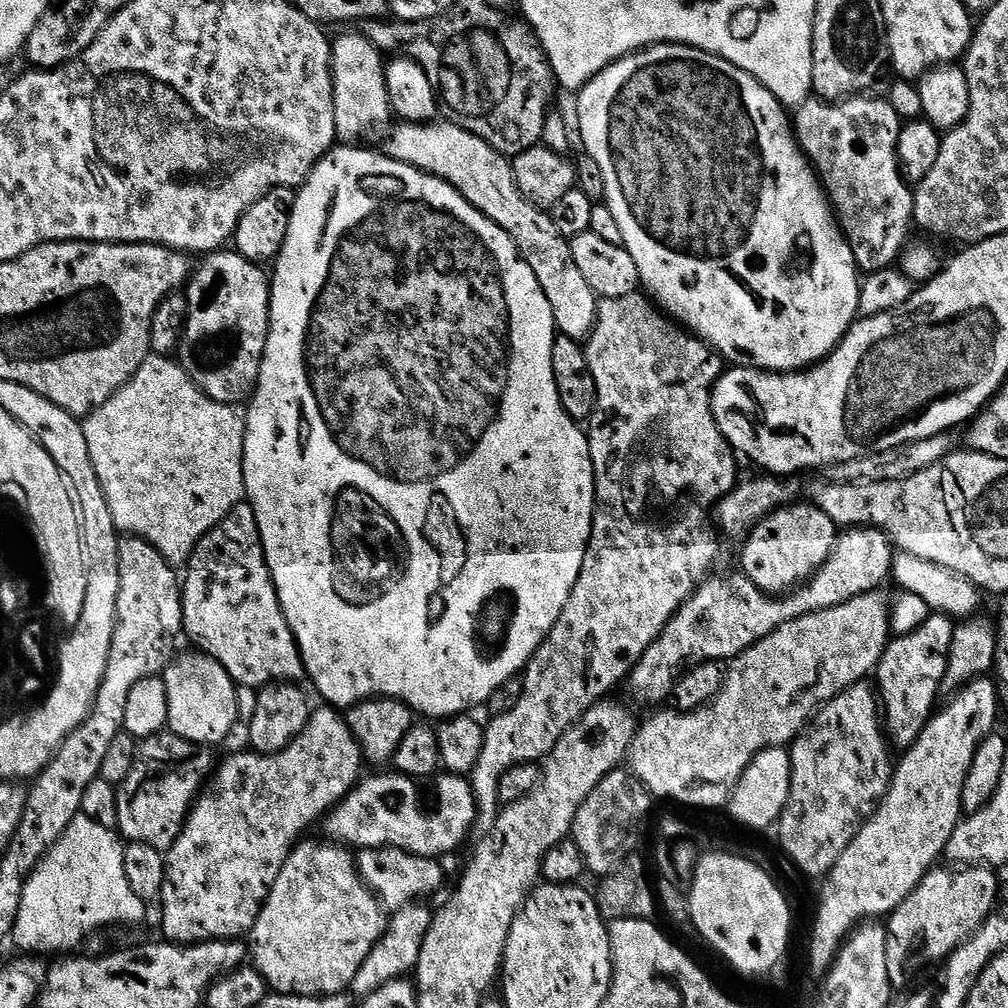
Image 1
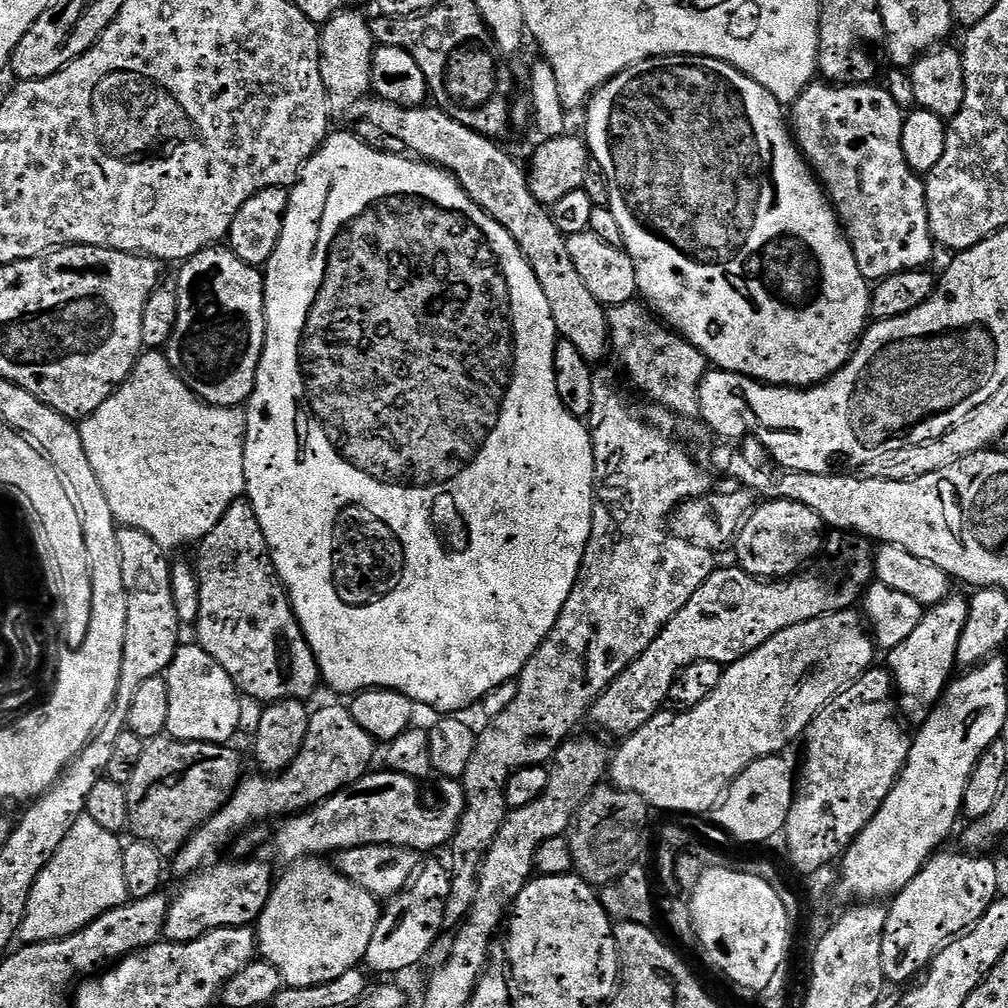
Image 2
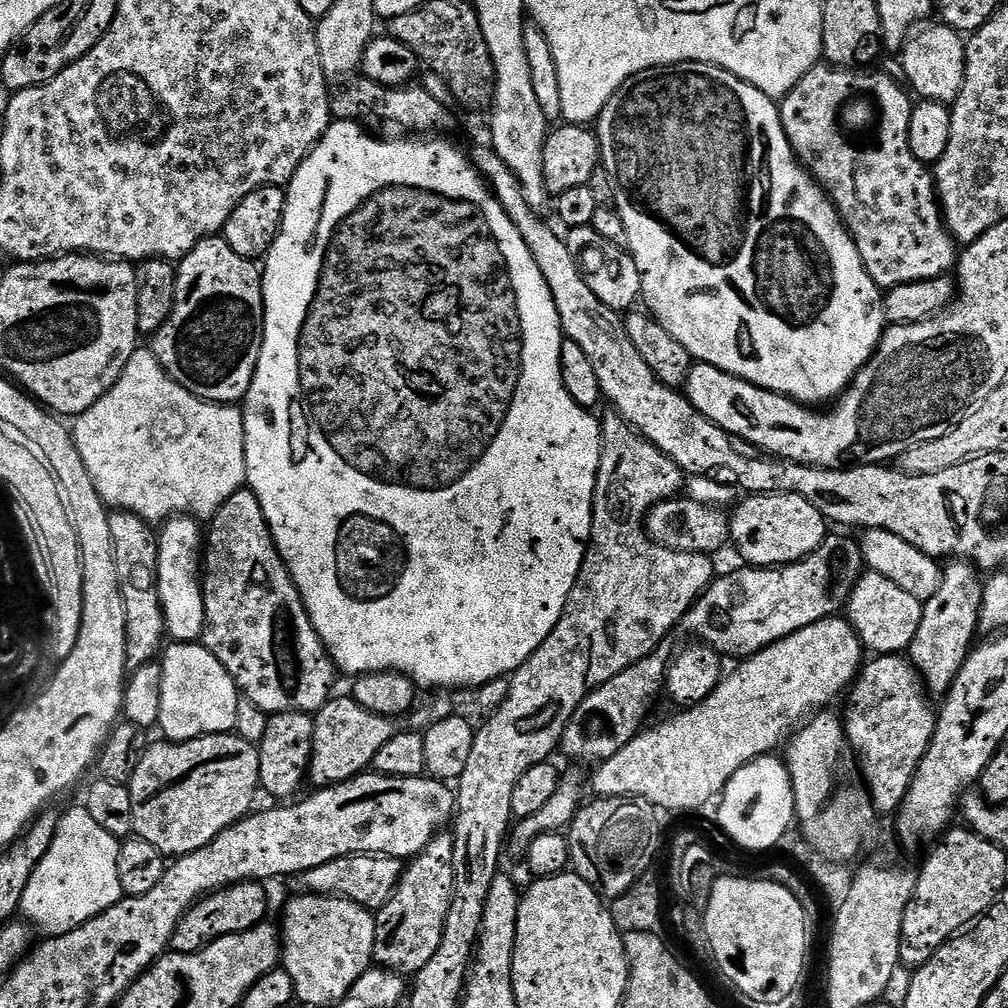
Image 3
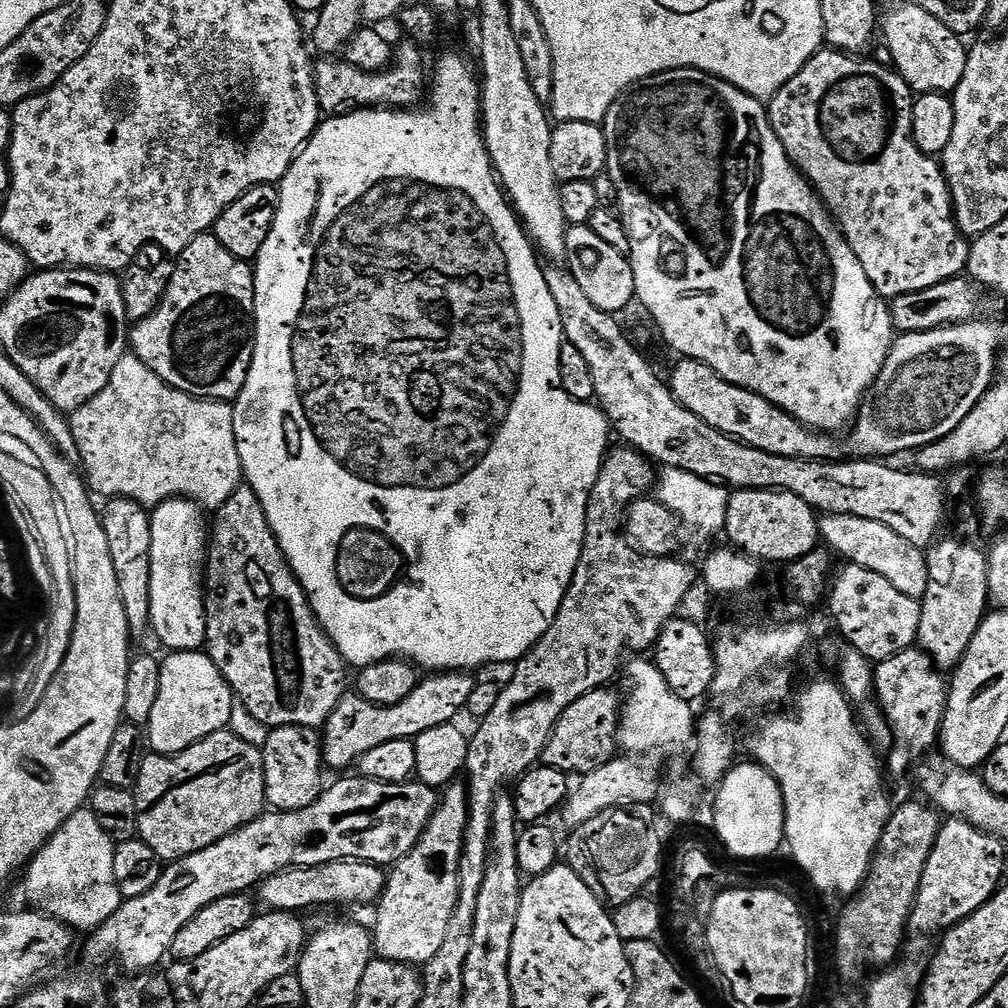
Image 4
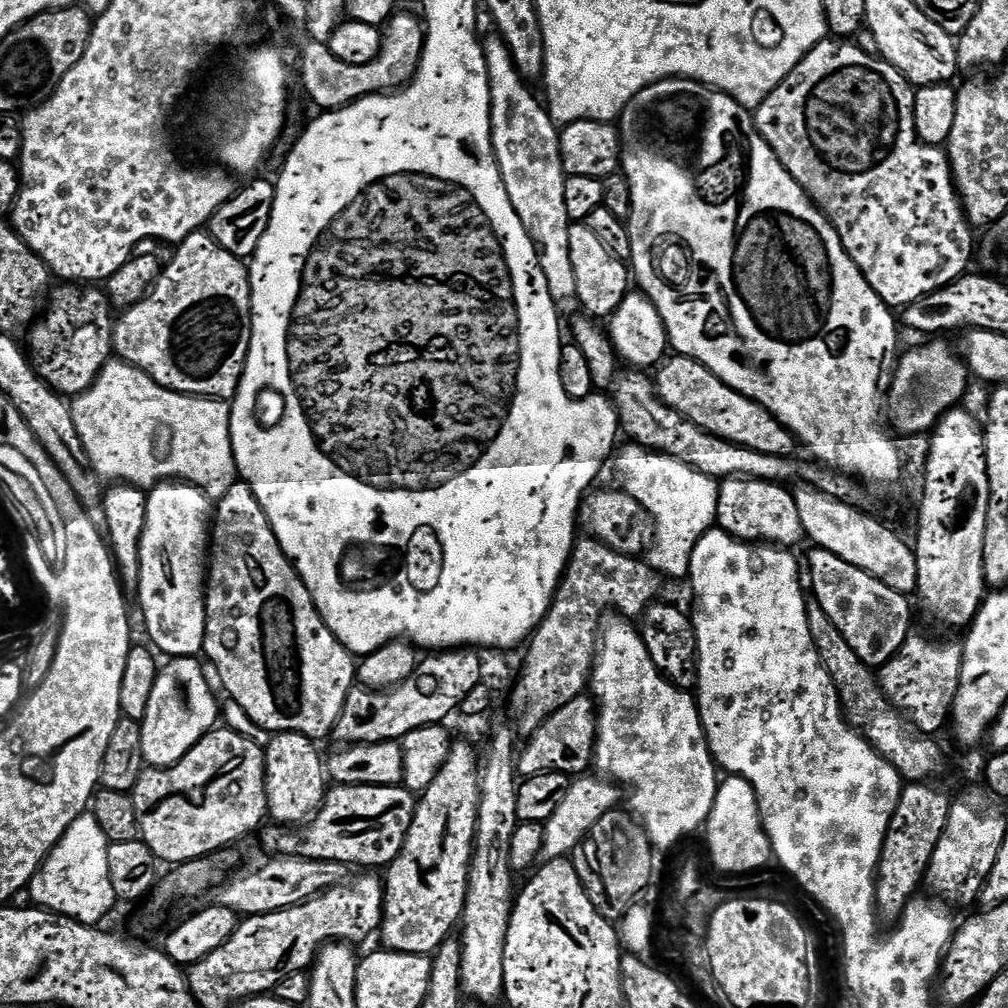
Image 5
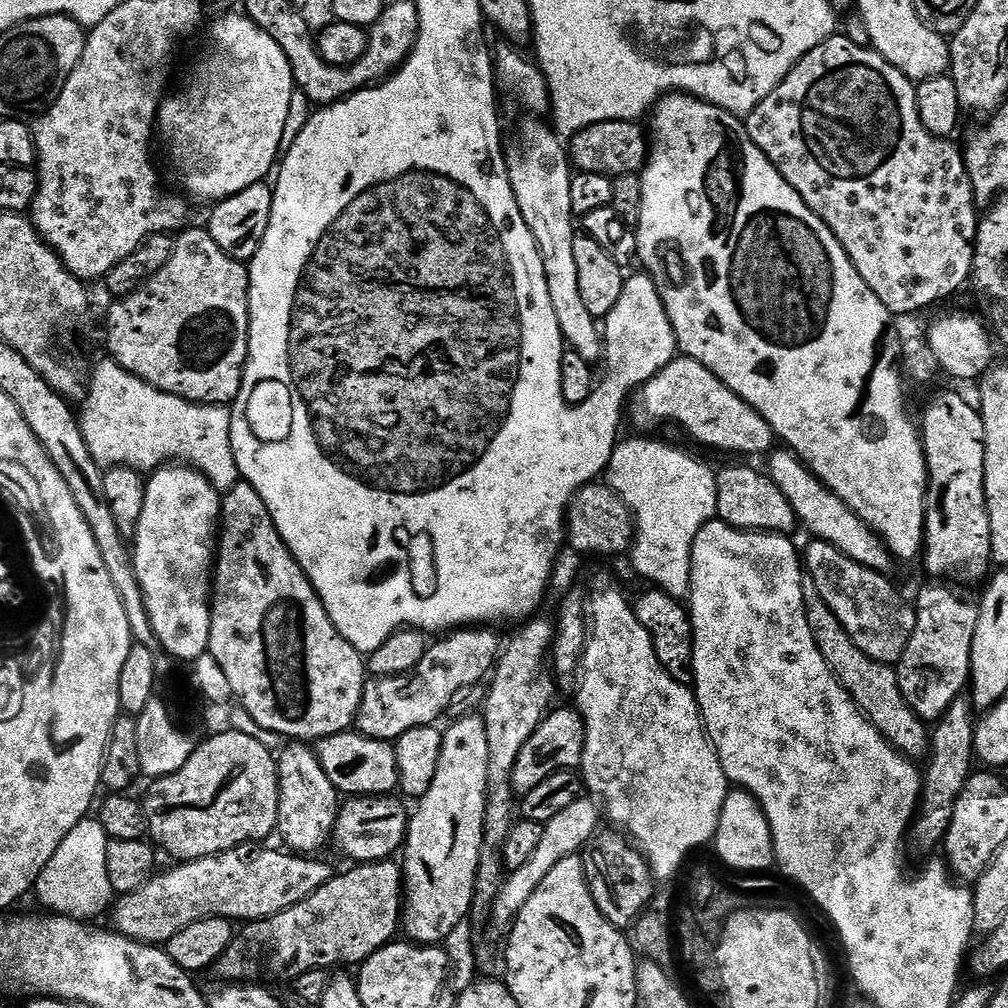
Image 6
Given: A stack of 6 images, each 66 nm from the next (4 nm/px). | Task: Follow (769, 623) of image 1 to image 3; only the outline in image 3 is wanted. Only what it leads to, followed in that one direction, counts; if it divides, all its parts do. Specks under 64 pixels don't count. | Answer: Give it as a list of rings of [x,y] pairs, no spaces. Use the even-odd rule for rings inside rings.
[[[829,534],[824,537],[818,550],[793,564],[785,564],[782,568],[740,566],[737,572],[728,572],[725,576],[717,575],[708,585],[708,589],[692,603],[692,609],[684,616],[682,628],[692,635],[693,641],[708,645],[719,652],[721,657],[747,658],[806,626],[814,626],[814,622],[843,613],[848,603],[848,595],[861,575],[862,557],[859,543],[855,539],[847,540],[844,536]],[[661,646],[637,664],[631,664],[626,670],[614,674],[610,682],[586,694],[586,698],[574,710],[560,738],[559,751],[564,751],[572,760],[581,760],[584,764],[592,764],[591,766],[599,766],[614,758],[614,754],[618,754],[622,746],[626,746],[640,735],[640,723],[643,722],[652,699],[658,694],[661,695],[664,674],[668,671],[668,661],[673,655],[673,649]]]

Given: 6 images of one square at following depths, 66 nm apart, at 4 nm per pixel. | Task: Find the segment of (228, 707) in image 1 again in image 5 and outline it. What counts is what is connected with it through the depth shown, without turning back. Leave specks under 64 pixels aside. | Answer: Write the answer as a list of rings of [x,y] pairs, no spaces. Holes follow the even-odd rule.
[[[178,656],[167,661],[168,665],[161,667],[159,671],[156,673],[156,681],[154,682],[154,691],[150,693],[150,703],[146,705],[146,714],[144,715],[144,719],[140,721],[140,729],[142,730],[142,754],[144,755],[144,763],[149,768],[169,768],[170,766],[174,766],[177,762],[185,756],[185,754],[190,751],[194,745],[196,745],[201,738],[211,732],[213,728],[217,727],[218,721],[216,720],[220,716],[220,704],[216,701],[216,692],[217,689],[214,687],[212,689],[212,684],[208,681],[208,676],[204,673],[205,665],[201,663],[201,661],[194,656]]]

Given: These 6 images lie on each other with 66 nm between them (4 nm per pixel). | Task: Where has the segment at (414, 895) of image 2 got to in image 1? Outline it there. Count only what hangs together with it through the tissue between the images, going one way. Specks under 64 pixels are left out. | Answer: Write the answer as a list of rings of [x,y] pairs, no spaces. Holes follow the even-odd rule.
[[[413,902],[404,908],[395,909],[387,917],[386,927],[380,935],[380,941],[370,950],[370,954],[362,962],[362,966],[358,966],[358,974],[354,974],[350,985],[353,997],[369,996],[382,986],[386,986],[386,982],[401,979],[405,975],[404,964],[408,970],[415,969],[434,915],[433,909],[428,909],[426,905],[427,903],[424,902]]]

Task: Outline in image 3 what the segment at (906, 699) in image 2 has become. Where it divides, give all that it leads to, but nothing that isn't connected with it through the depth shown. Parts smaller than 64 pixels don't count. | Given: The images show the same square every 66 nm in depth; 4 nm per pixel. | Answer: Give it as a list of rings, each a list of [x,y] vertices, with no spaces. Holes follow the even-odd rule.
[[[953,559],[943,565],[940,585],[934,595],[923,601],[922,622],[918,626],[918,634],[914,634],[914,642],[908,647],[907,655],[923,687],[929,693],[932,691],[937,698],[943,697],[951,688],[974,647],[972,635],[977,635],[980,627],[983,589],[981,573],[967,562]]]

